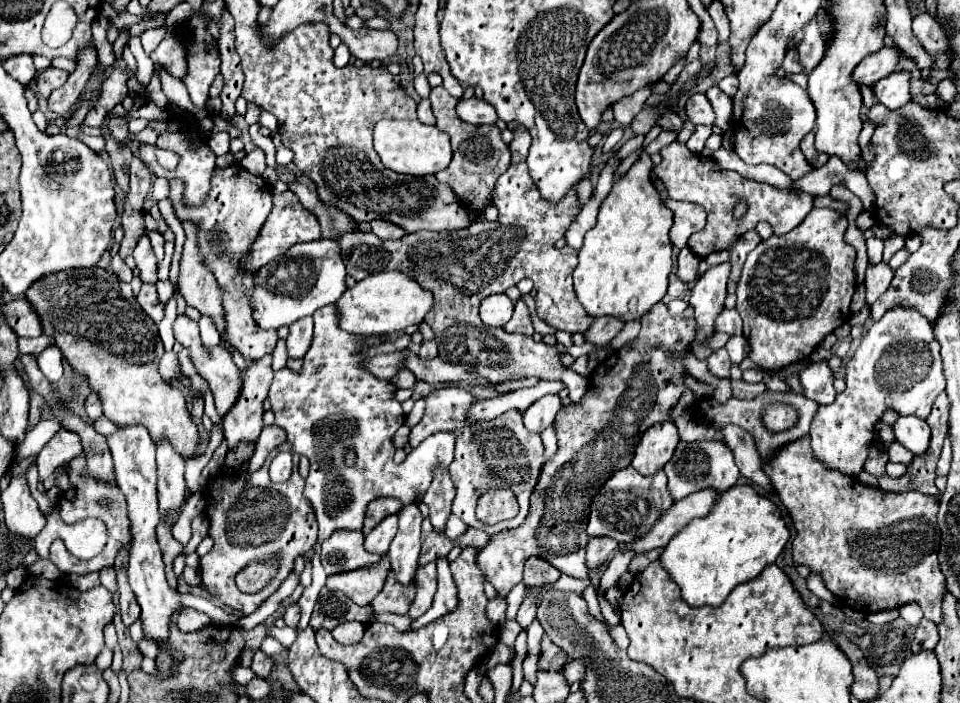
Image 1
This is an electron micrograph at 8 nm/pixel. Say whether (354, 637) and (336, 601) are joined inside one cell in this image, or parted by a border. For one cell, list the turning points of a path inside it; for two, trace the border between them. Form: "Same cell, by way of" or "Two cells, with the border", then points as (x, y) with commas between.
Two cells, with the border (331, 632), (333, 629), (335, 629), (335, 627), (337, 627), (337, 625), (341, 625), (341, 623), (347, 623), (347, 621), (358, 621), (365, 625)

